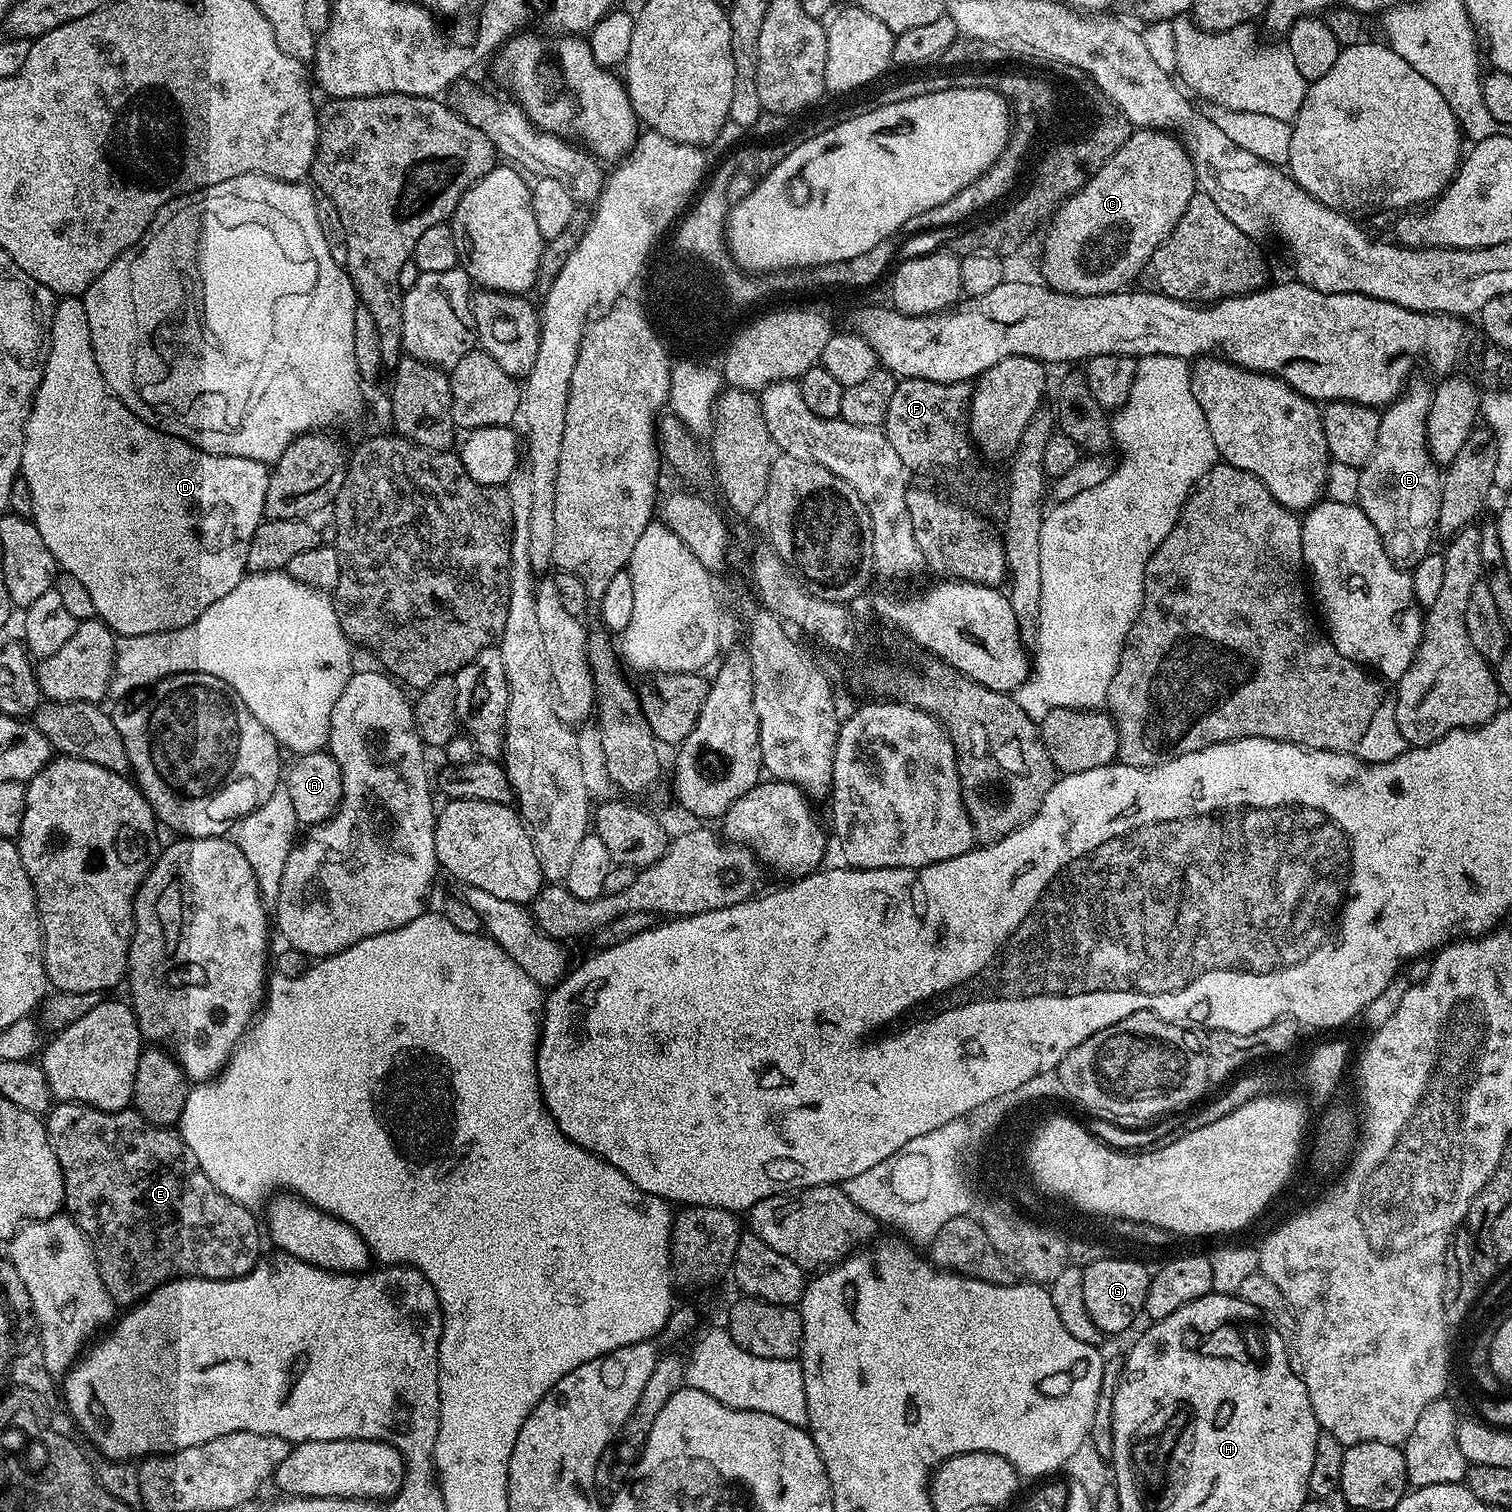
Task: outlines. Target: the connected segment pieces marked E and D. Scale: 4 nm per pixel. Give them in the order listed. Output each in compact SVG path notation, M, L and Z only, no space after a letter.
M67 1102L57 1103L47 1113L46 1127L48 1141L58 1158L60 1169L64 1175L64 1208L67 1215L71 1216L75 1224L84 1231L88 1243L92 1245L98 1274L110 1294L113 1305L131 1306L136 1301L143 1300L155 1288L161 1288L168 1281L177 1278L200 1276L204 1280L233 1280L239 1276L244 1276L262 1259L262 1251L260 1252L262 1228L261 1225L260 1228L256 1225L256 1220L252 1217L255 1216L253 1209L244 1208L217 1190L214 1182L210 1182L210 1178L206 1178L202 1166L198 1166L198 1158L194 1158L194 1150L190 1150L190 1146L186 1146L186 1142L172 1128L160 1128L156 1124L151 1124L145 1116L141 1116L131 1107L123 1108L120 1112L103 1112L90 1107L89 1104L70 1104Z
M62 296L57 299L56 309L52 315L52 339L48 345L48 359L44 361L44 377L40 380L36 397L32 400L32 409L28 415L28 421L24 427L24 445L22 446L20 476L30 486L30 494L34 498L31 519L36 521L38 534L42 534L42 542L46 542L46 546L50 550L52 557L56 560L57 565L67 575L78 578L78 582L82 582L82 586L86 586L87 592L90 593L90 599L94 601L94 610L97 617L103 620L117 637L141 636L142 634L154 634L155 632L173 632L176 628L190 626L207 608L214 606L214 602L218 602L218 598L226 598L226 594L230 594L230 590L234 590L234 586L238 586L238 582L244 580L248 572L248 551L250 550L250 542L254 538L254 530L258 530L258 526L265 519L264 507L266 506L266 486L268 485L269 471L269 465L258 462L254 458L246 458L245 456L237 456L235 454L231 456L220 456L216 452L204 452L201 448L195 448L189 440L184 440L181 436L171 436L170 433L164 432L160 428L154 428L142 418L138 418L108 389L106 382L102 378L102 374L98 370L96 359L94 358L94 350L90 342L90 322L86 322L86 310L84 309L83 299L80 296Z

